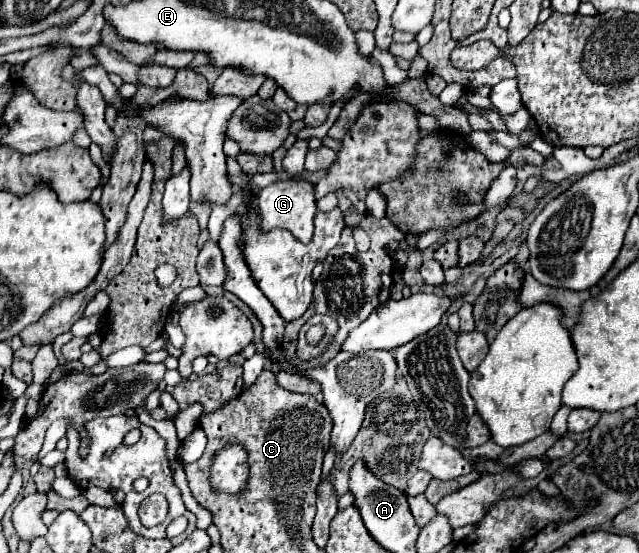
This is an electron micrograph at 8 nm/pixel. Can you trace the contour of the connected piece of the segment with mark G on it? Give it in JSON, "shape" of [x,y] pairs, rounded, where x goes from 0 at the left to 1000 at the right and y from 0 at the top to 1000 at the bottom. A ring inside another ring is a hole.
{"shape":[[[437,325],[430,333],[421,333],[408,340],[402,354],[402,373],[408,383],[408,412],[446,412],[452,416],[465,434],[480,441],[490,427],[490,398],[496,383],[496,362],[493,362],[493,336],[480,325]]]}

